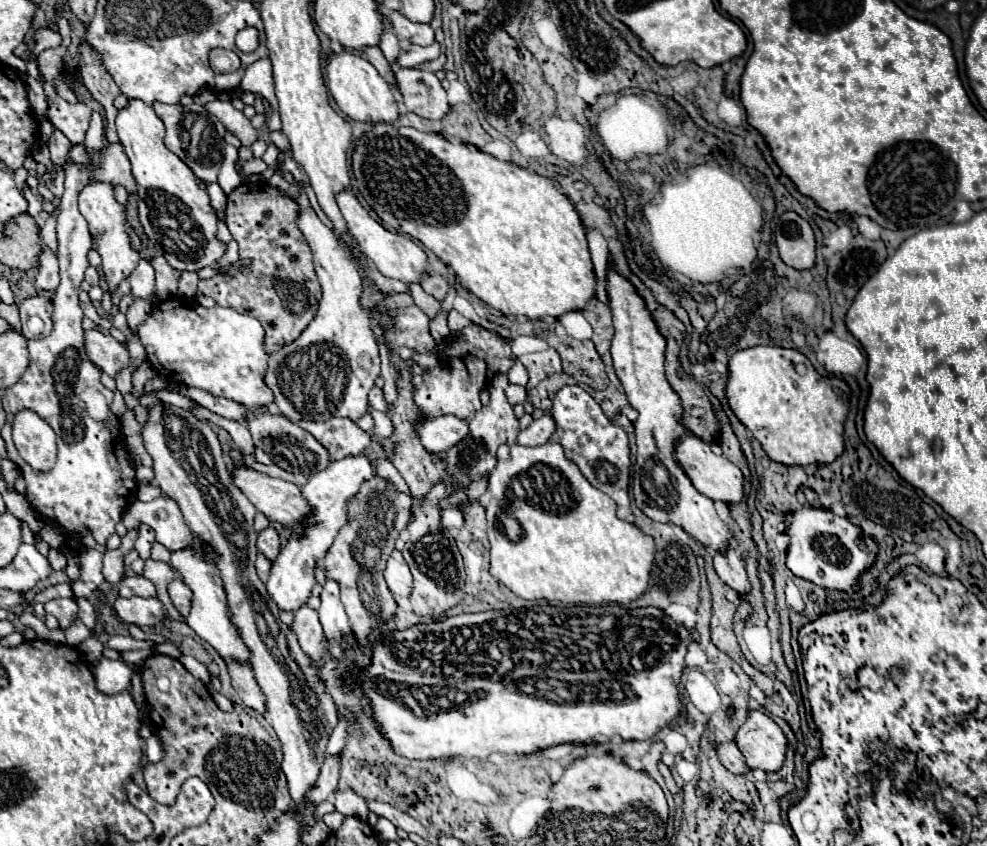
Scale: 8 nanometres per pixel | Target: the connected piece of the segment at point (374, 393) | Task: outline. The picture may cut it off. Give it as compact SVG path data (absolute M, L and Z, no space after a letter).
M374 386L374 388L370 390L370 394L368 394L368 402L370 402L370 406L372 406L374 410L382 410L382 412L388 410L386 400L384 400L384 394L382 394L382 388L378 388L378 386Z

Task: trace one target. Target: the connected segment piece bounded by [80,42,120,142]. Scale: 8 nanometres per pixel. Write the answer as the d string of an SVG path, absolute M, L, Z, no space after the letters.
M84 42L80 46L80 60L84 60L84 68L80 68L80 72L84 72L84 86L106 112L106 138L108 142L120 142L114 124L118 114L118 108L114 106L114 98L118 96L120 88L116 86L112 76L108 76L108 72L100 68L100 60L96 60L96 52L92 52L92 48L88 48L88 44Z

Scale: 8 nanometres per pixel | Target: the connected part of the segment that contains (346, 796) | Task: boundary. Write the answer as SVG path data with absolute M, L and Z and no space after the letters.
M352 790L337 791L334 805L336 811L344 814L344 816L354 816L362 821L368 818L370 812L365 800Z

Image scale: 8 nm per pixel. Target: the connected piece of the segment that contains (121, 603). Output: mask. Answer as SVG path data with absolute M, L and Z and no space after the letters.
M118 598L114 610L122 622L136 626L158 626L166 618L164 606L158 598Z

